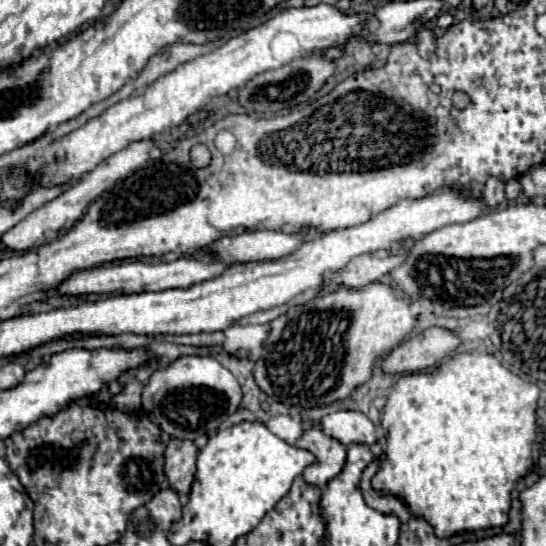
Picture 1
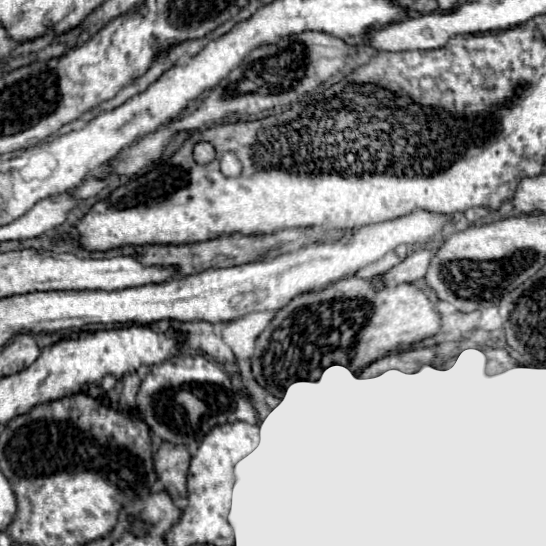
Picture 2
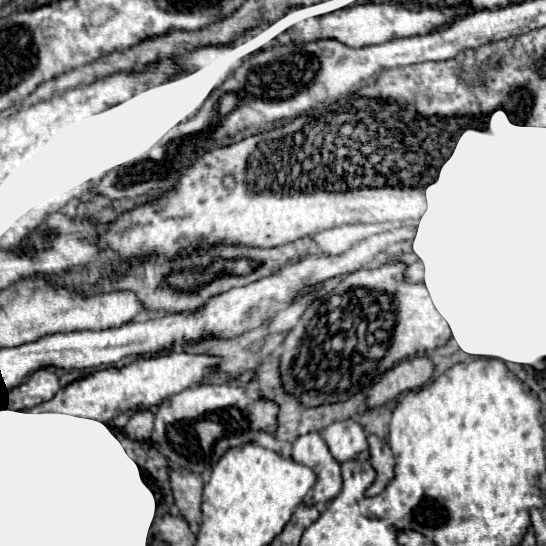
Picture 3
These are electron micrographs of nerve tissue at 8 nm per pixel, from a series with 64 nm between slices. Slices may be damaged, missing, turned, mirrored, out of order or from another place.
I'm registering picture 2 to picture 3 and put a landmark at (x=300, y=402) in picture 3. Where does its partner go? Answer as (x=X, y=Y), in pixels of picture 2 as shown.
(x=279, y=391)

